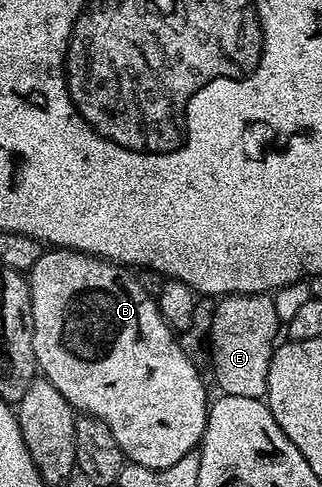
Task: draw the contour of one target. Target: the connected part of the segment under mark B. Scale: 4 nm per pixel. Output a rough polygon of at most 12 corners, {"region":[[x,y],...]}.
{"region":[[136,272],[27,273],[38,370],[132,464],[194,452],[210,402]]}

